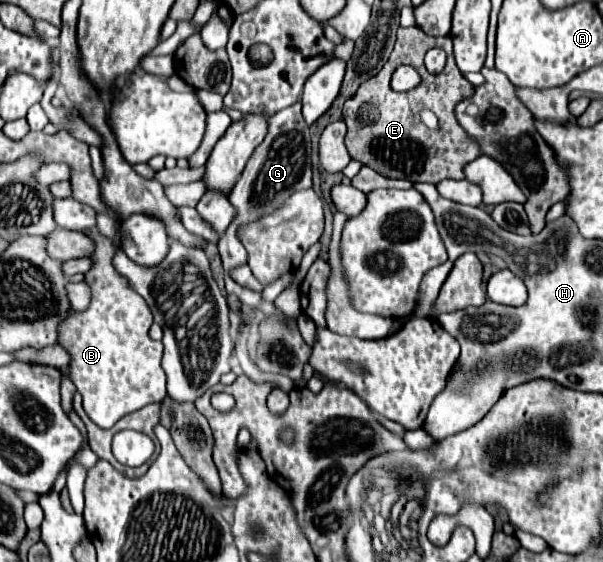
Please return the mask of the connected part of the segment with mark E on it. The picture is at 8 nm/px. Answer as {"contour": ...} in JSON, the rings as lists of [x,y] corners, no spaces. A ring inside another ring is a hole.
{"contour":[[[419,26],[399,28],[395,50],[387,64],[373,78],[365,80],[355,96],[351,96],[343,106],[343,118],[347,124],[347,150],[351,158],[387,178],[403,178],[411,180],[413,184],[439,184],[445,178],[461,180],[465,178],[463,168],[481,156],[479,142],[465,134],[461,124],[455,120],[455,106],[461,100],[471,98],[473,92],[475,86],[455,64],[453,42],[449,36],[433,38]],[[433,46],[443,46],[447,52],[447,64],[439,74],[429,74],[423,64],[425,52]],[[401,64],[413,66],[423,78],[423,82],[409,92],[395,92],[389,86],[391,72],[395,72],[395,68]]]}

